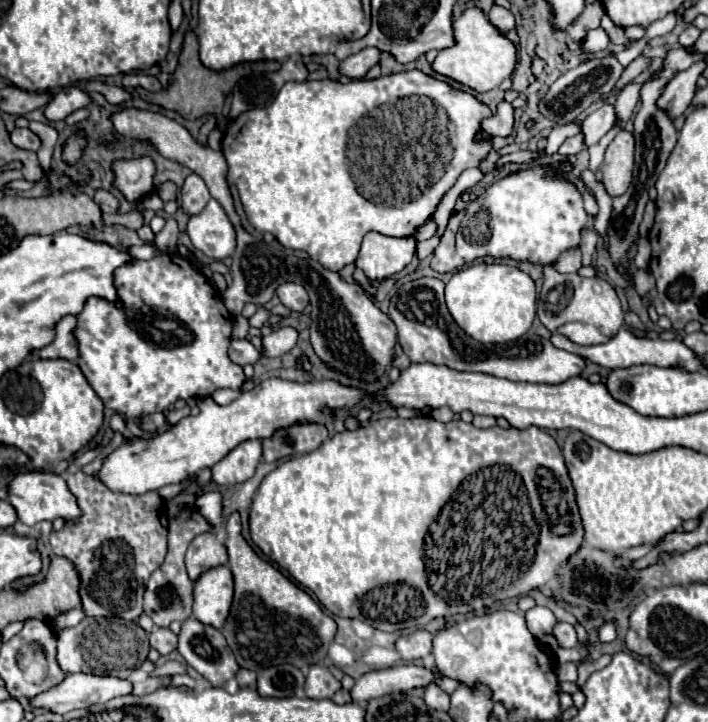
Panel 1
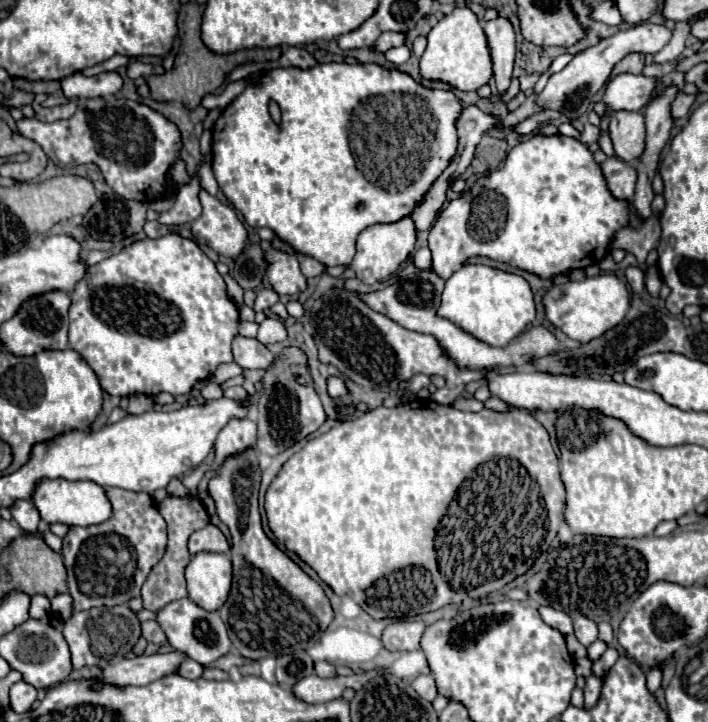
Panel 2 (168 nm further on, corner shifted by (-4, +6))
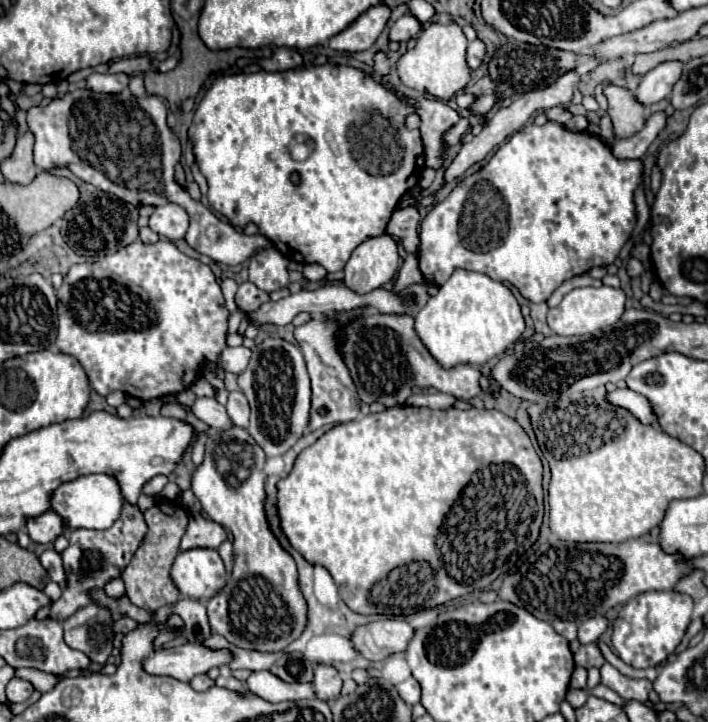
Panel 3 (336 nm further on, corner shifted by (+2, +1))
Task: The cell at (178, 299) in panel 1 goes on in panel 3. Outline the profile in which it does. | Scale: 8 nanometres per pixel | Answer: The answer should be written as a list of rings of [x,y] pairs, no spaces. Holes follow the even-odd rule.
[[[140,239],[134,241],[128,247],[122,247],[118,253],[114,255],[106,255],[100,261],[94,263],[80,263],[80,265],[72,265],[72,275],[68,273],[64,277],[62,287],[58,289],[58,337],[56,337],[56,347],[62,353],[74,355],[78,359],[78,363],[84,367],[88,379],[90,379],[90,387],[100,393],[100,395],[108,395],[112,391],[122,391],[128,397],[136,397],[140,401],[150,401],[150,399],[158,399],[158,397],[166,397],[166,395],[176,395],[182,389],[188,389],[202,373],[202,367],[208,361],[218,361],[222,349],[226,347],[226,337],[228,337],[228,309],[222,297],[222,289],[216,283],[216,277],[212,273],[212,269],[208,265],[204,265],[198,259],[186,257],[172,241],[168,239],[160,239],[158,243],[142,243]]]

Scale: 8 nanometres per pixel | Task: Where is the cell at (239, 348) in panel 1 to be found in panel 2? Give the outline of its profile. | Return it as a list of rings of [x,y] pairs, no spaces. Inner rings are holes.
[[[236,336],[232,344],[234,362],[242,368],[268,368],[274,362],[274,354],[256,338]]]

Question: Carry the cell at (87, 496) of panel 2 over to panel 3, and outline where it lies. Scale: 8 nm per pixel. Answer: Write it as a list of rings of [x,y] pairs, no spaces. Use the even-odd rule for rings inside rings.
[[[84,475],[62,483],[50,495],[50,509],[58,513],[68,529],[108,529],[120,515],[122,495],[118,483],[110,475]]]

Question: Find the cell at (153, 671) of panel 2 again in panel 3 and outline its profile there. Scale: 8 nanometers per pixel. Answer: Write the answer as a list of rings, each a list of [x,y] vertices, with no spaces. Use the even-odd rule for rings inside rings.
[[[184,643],[180,647],[150,653],[150,657],[142,661],[142,669],[150,675],[168,675],[178,681],[190,681],[194,675],[206,673],[212,667],[224,667],[228,661],[228,651],[212,651],[204,645]]]

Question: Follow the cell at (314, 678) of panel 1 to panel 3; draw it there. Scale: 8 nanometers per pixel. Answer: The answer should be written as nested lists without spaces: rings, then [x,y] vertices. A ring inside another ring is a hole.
[[[316,665],[314,669],[314,689],[318,693],[318,699],[328,701],[332,695],[338,695],[342,687],[342,679],[334,667],[328,665]]]

